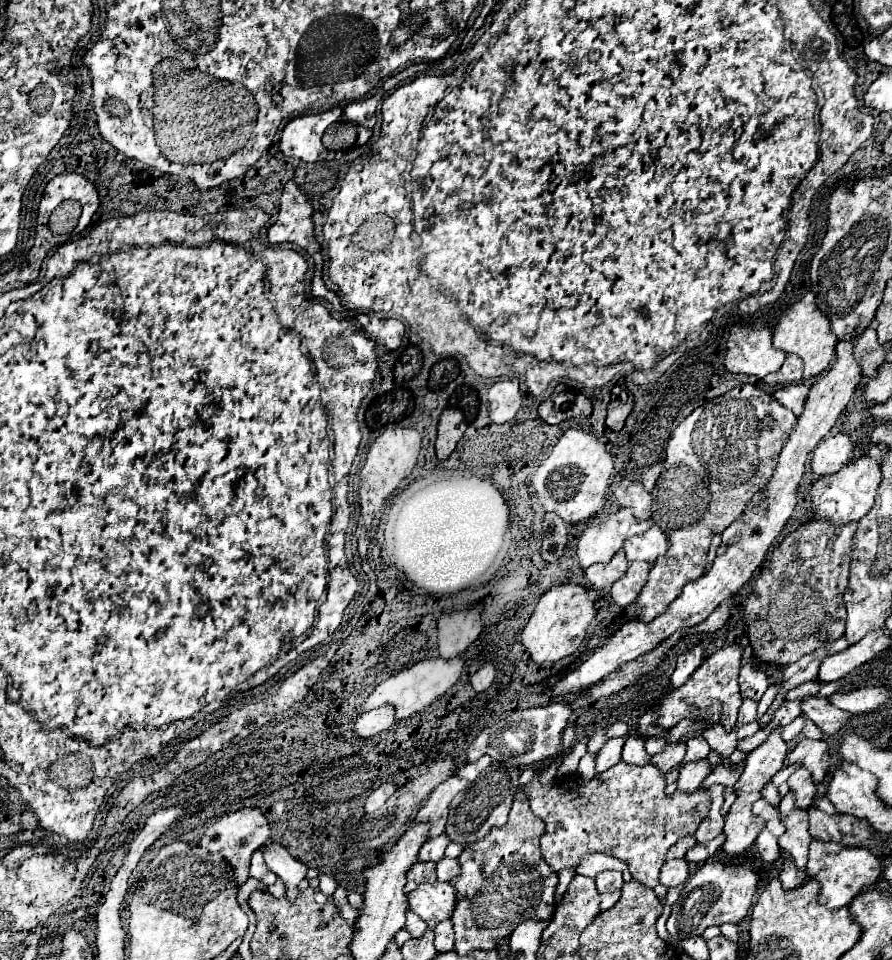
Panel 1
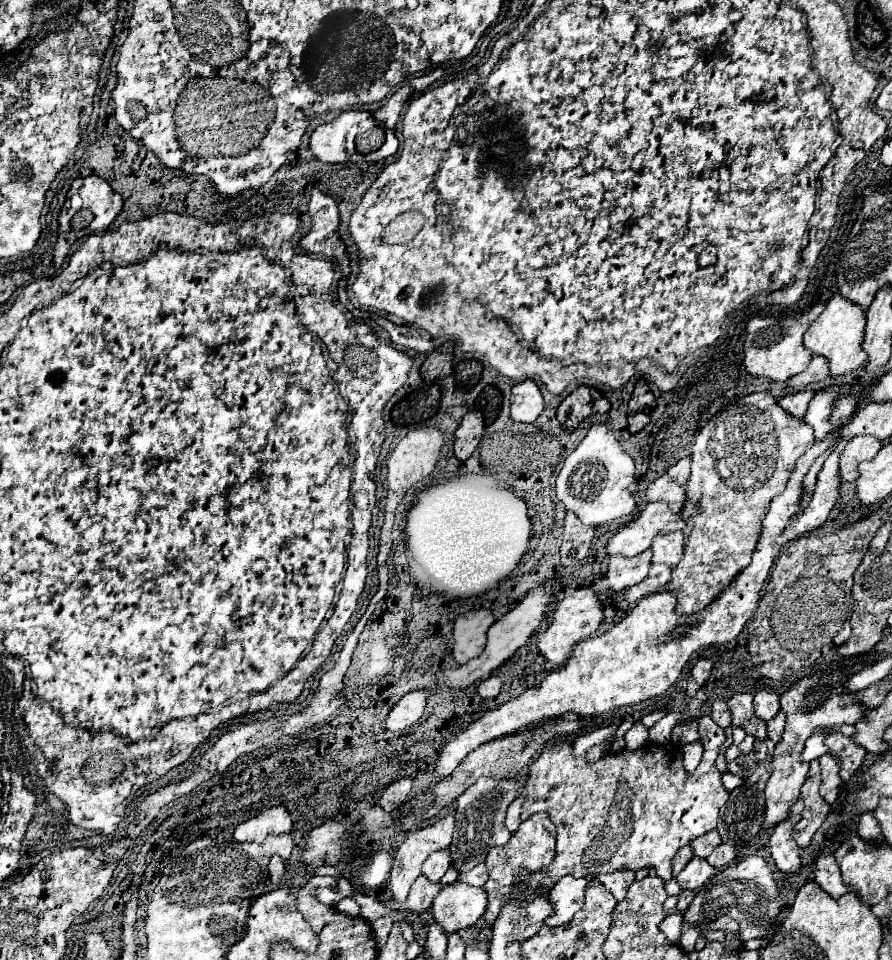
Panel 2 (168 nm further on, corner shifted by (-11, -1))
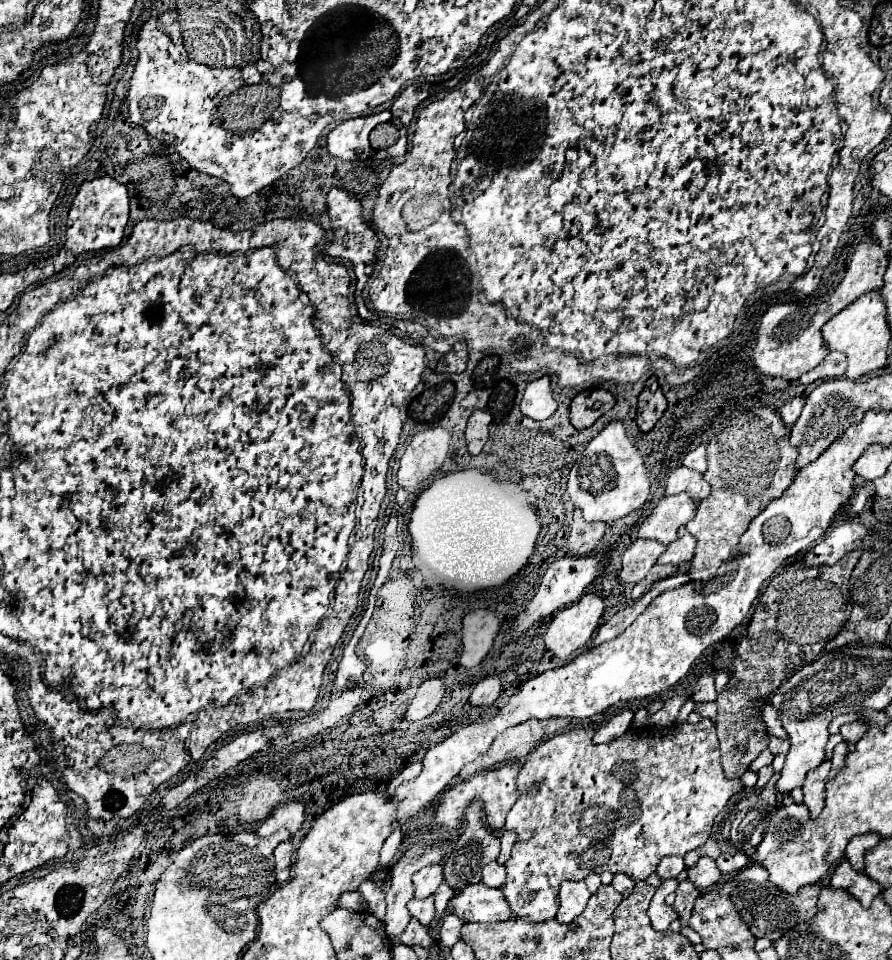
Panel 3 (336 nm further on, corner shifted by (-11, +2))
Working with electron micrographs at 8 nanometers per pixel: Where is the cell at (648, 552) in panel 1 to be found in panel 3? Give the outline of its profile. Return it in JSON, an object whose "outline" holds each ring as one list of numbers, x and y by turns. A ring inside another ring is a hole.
{"outline":[[686,532,684,536,680,536,676,542,672,542,668,546,668,550,660,556,660,564,682,566,682,564,686,564,686,562,692,560,694,548,696,548,696,538]]}

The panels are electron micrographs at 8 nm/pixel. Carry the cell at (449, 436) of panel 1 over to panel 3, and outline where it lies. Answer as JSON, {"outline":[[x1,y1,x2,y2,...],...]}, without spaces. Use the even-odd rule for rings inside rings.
{"outline":[[476,410,466,428,466,440,468,440,468,452,470,454,480,454,486,440,488,440,488,426,492,422,492,416,486,410]]}

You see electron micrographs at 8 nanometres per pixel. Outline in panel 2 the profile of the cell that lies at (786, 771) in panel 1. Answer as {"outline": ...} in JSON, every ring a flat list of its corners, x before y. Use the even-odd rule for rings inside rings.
{"outline":[[814,733,808,741,806,741,806,747,802,751,802,761,804,763,810,763,814,759,818,759,820,755,824,755,828,749,824,745,824,733]]}

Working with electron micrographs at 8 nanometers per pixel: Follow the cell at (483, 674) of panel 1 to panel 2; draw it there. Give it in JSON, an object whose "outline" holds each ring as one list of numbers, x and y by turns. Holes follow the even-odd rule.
{"outline":[[492,675,492,677,488,677,486,681,482,681,482,683,478,685,478,693,480,693,484,699,492,699,492,697,496,697,496,695,500,693,500,687,502,687,500,677]]}

